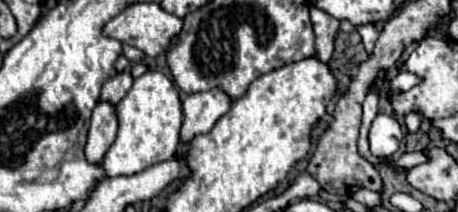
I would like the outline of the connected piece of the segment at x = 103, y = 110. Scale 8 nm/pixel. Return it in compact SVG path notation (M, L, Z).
M99 102L93 110L89 138L85 144L85 156L89 162L99 164L103 162L105 152L115 142L117 134L117 112L111 102Z

